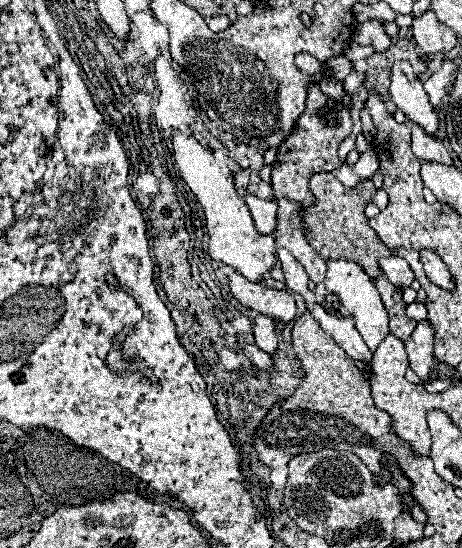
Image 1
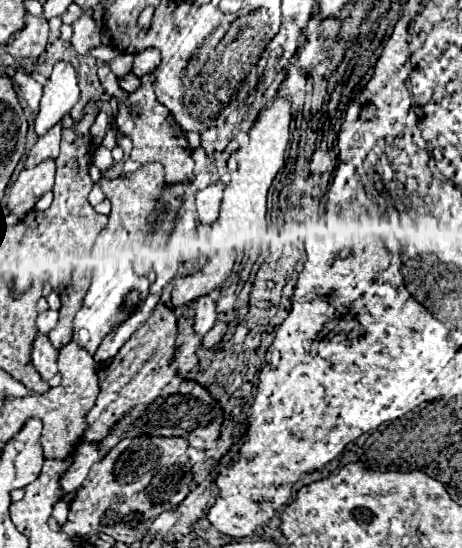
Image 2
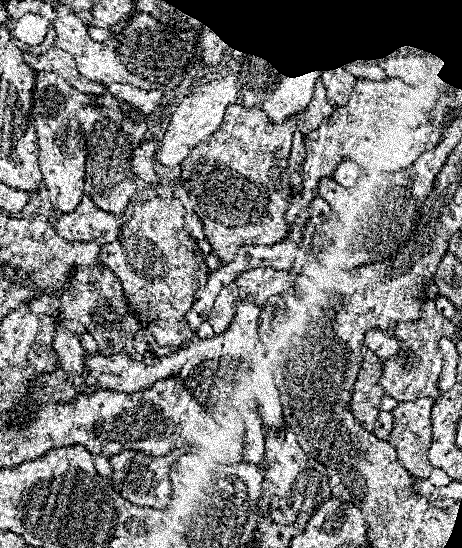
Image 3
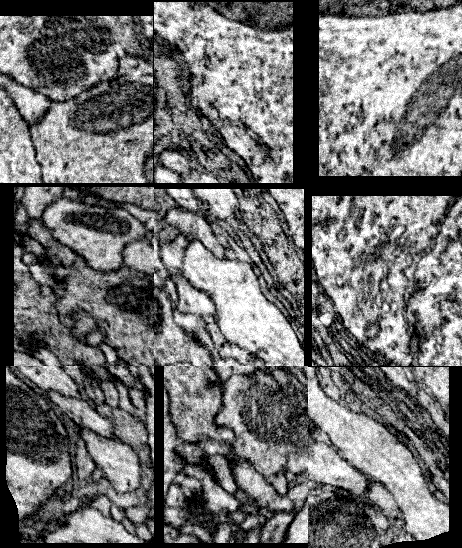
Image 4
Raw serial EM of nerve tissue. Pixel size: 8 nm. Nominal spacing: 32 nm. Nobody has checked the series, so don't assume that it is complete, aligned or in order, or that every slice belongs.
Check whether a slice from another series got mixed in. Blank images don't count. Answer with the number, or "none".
3

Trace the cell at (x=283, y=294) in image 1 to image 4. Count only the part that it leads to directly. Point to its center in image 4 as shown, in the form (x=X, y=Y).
(x=194, y=225)

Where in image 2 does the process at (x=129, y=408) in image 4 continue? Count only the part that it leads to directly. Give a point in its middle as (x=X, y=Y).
(x=98, y=129)

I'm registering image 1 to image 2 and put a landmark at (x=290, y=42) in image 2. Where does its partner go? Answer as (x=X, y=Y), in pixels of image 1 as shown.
(x=163, y=72)

